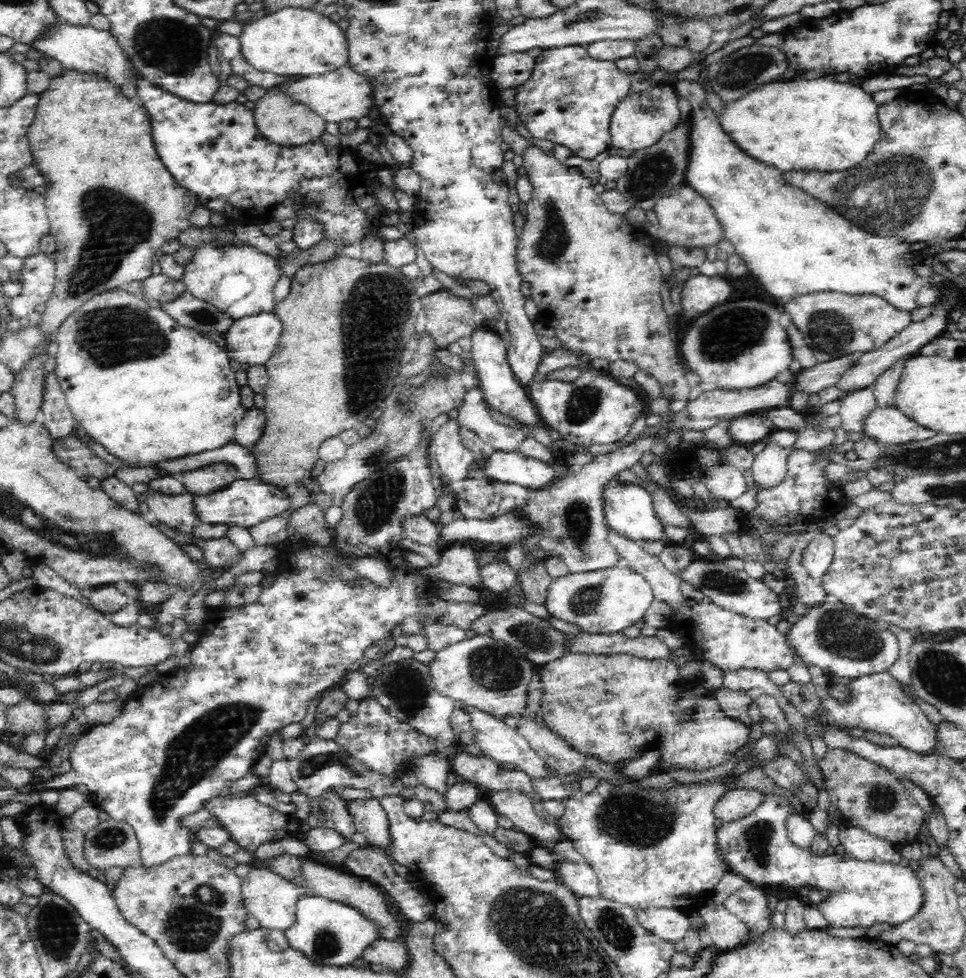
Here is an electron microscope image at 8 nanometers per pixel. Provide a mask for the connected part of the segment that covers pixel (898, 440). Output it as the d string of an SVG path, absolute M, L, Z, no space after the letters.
M894 405L874 408L863 421L863 435L883 445L899 445L933 438L935 434L916 425Z

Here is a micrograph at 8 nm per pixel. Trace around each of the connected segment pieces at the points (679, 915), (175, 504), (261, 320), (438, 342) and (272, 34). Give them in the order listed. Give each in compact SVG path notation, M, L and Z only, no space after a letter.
M673 907L638 909L635 917L646 931L670 943L683 941L691 930L690 914Z
M148 486L143 494L145 502L149 506L149 516L162 525L167 525L182 533L190 533L199 524L198 517L194 515L194 505L192 505L190 493L162 494Z
M273 312L238 318L226 331L222 343L229 357L241 365L265 364L278 346L283 322Z
M450 290L432 294L424 311L425 332L432 337L438 350L445 349L448 344L464 336L470 337L483 323L483 317L476 312L472 303Z
M282 7L267 12L259 20L248 20L237 37L241 45L241 56L260 72L292 77L316 76L348 63L344 30L317 9Z

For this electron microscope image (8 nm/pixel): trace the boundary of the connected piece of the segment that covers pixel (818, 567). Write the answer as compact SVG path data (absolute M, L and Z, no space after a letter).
M818 532L815 538L808 541L802 552L800 565L813 579L819 580L833 561L834 540Z

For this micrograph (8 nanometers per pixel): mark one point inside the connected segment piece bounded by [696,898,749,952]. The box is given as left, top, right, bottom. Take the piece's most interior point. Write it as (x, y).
(728, 933)

